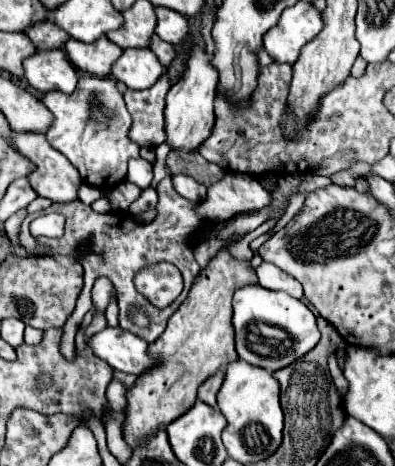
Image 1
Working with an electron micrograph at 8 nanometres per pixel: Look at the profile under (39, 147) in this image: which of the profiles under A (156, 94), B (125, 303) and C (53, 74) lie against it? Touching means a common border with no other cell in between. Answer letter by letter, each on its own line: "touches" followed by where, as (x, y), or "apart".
A: apart
B: touches (65, 202)
C: apart

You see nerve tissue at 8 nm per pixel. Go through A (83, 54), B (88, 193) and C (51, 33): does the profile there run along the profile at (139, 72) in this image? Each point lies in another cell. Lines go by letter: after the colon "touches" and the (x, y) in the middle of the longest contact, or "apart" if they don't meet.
A: touches (116, 61)
B: apart
C: apart

